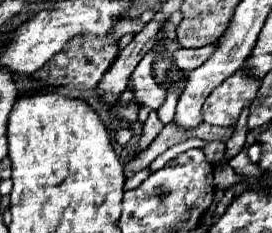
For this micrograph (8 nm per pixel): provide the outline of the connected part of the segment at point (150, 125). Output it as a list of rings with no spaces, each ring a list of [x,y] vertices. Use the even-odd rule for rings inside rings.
[[[151,110],[148,119],[143,123],[143,131],[138,142],[139,146],[137,146],[135,150],[135,156],[137,156],[139,152],[143,152],[143,150],[155,140],[155,136],[161,132],[161,128],[163,128],[163,124],[161,124],[161,120],[157,118],[157,112]]]

